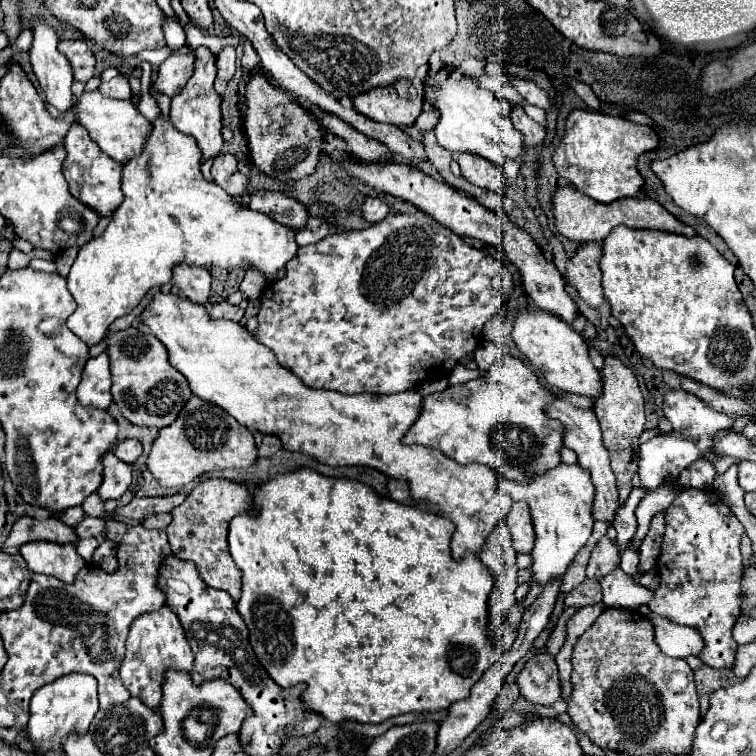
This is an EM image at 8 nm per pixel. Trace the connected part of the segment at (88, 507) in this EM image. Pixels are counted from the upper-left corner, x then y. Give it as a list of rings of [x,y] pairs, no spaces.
[[[96,491],[90,493],[90,495],[84,499],[82,509],[84,509],[84,513],[88,513],[88,515],[92,515],[92,517],[104,517],[104,515],[116,517],[116,513],[104,513],[104,509],[102,509],[102,499],[100,499],[100,495],[98,495]]]

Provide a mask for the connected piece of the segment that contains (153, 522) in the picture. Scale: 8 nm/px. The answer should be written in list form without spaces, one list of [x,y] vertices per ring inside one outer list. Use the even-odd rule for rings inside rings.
[[[158,513],[158,515],[152,515],[152,517],[144,519],[142,525],[146,529],[166,529],[170,525],[170,521],[172,521],[172,515],[170,513]]]

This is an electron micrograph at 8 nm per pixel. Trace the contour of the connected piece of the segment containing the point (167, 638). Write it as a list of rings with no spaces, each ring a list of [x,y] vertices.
[[[162,607],[156,613],[140,615],[140,619],[132,623],[126,639],[126,657],[120,667],[120,679],[132,697],[140,699],[148,709],[158,711],[162,701],[162,683],[170,667],[174,671],[190,673],[194,667],[194,655],[184,637],[184,629],[178,617],[166,607]]]

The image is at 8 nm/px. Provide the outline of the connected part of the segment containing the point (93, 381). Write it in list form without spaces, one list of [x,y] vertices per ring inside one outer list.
[[[98,355],[88,359],[82,371],[82,381],[78,385],[78,401],[82,407],[88,409],[108,409],[112,403],[110,397],[110,369],[108,369],[108,355]]]

